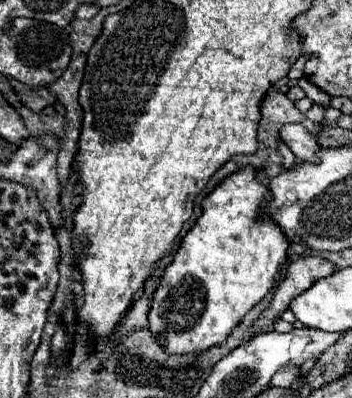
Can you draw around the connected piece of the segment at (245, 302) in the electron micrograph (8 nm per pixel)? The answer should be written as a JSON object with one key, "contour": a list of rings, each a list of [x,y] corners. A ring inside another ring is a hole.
{"contour":[[[251,168],[231,174],[203,200],[203,214],[187,232],[173,262],[167,266],[149,310],[149,330],[169,354],[201,354],[225,342],[243,316],[277,284],[281,276],[279,268],[287,260],[289,242],[279,226],[261,212],[267,200],[269,188],[257,182],[255,170]]]}

